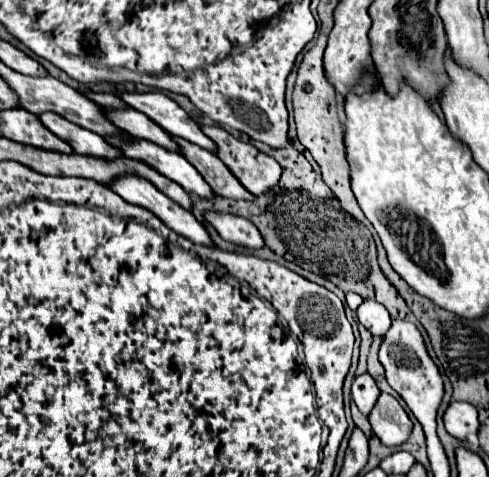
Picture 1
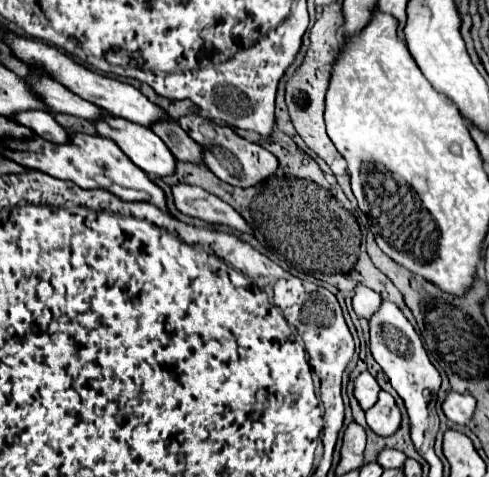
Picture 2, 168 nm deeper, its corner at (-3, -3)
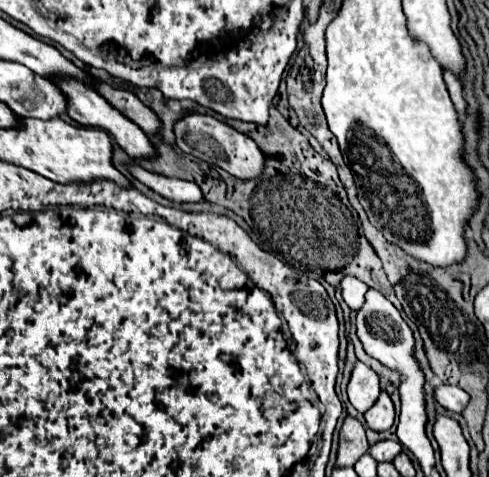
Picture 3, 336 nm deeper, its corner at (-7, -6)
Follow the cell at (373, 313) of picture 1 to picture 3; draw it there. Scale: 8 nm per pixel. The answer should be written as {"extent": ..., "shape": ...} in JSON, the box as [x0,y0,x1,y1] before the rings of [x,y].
{"extent":[340,275,368,309],"shape":[[[346,275],[340,281],[340,287],[342,287],[342,297],[350,309],[360,309],[364,305],[364,295],[366,295],[368,287],[362,281],[358,281],[352,275]]]}

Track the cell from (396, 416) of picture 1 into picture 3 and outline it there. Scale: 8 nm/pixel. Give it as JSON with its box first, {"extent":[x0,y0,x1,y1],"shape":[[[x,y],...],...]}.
{"extent":[364,391,394,431],"shape":[[[386,391],[380,393],[378,401],[364,413],[364,419],[370,429],[374,431],[386,431],[394,423],[394,405],[390,401],[390,395]]]}

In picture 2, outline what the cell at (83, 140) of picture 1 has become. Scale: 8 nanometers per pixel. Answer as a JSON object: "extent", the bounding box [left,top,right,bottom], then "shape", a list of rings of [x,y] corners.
{"extent":[14,110,70,144],"shape":[[[32,110],[32,112],[22,112],[16,114],[14,120],[18,124],[24,124],[28,128],[32,128],[40,138],[48,140],[48,142],[56,142],[56,144],[66,144],[70,140],[70,134],[66,132],[66,128],[62,128],[52,114],[42,112],[42,110]]]}

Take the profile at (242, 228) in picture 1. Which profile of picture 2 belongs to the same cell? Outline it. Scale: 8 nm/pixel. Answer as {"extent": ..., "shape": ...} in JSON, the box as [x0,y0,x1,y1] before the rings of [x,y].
{"extent":[172,184,254,234],"shape":[[[176,184],[176,186],[172,186],[172,194],[174,194],[176,208],[186,216],[200,218],[206,224],[230,226],[238,232],[254,234],[252,228],[248,226],[248,222],[238,212],[234,212],[226,202],[222,202],[220,198],[208,194],[206,190],[198,188],[198,186]]]}

